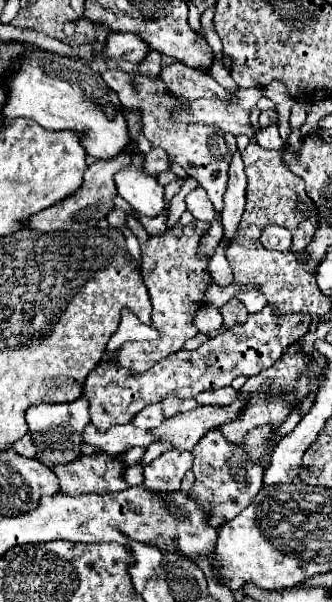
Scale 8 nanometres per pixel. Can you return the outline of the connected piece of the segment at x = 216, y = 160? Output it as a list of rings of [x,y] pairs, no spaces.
[[[107,69],[101,73],[105,83],[119,95],[119,101],[127,109],[139,109],[141,121],[143,121],[143,135],[151,141],[153,147],[161,147],[167,151],[169,159],[185,169],[187,175],[199,181],[199,185],[207,191],[211,203],[217,209],[217,215],[221,215],[223,209],[223,193],[227,185],[227,171],[229,171],[229,161],[233,153],[237,151],[235,147],[235,137],[217,129],[217,127],[205,127],[205,125],[181,125],[171,121],[171,109],[179,103],[179,97],[175,97],[167,85],[157,79],[147,79],[139,77],[137,85],[131,85],[131,73],[123,73],[119,69]]]

